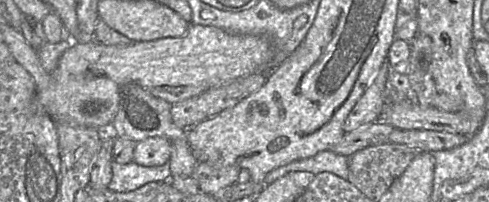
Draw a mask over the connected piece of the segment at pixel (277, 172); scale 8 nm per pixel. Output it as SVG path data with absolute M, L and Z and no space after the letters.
M332 150L320 151L312 157L296 160L272 170L264 177L263 184L270 185L280 177L297 171L307 171L314 175L330 172L347 180L349 157L337 154Z

